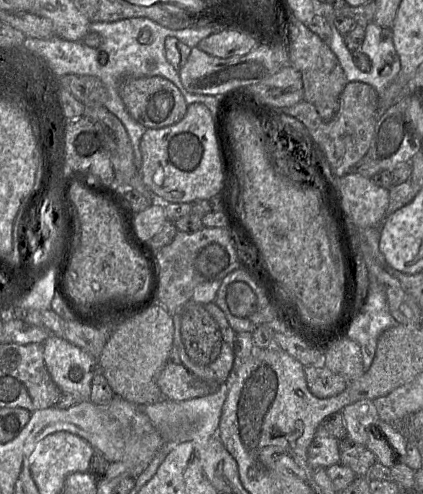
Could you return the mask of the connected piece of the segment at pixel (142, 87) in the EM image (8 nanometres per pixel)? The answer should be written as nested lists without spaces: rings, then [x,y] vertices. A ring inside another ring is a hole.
[[[162,76],[125,78],[119,86],[119,96],[131,117],[146,128],[157,129],[178,123],[188,108],[176,85]]]

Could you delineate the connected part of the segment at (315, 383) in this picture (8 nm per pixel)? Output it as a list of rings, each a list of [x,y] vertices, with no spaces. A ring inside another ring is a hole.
[[[321,363],[304,367],[309,391],[319,399],[330,398],[342,393],[348,384],[343,376],[333,373]]]

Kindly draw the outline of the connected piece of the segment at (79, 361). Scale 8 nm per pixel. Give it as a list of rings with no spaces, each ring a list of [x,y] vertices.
[[[50,335],[43,346],[45,366],[54,383],[63,392],[77,396],[80,401],[88,401],[91,394],[92,379],[98,372],[98,361],[63,337]]]

